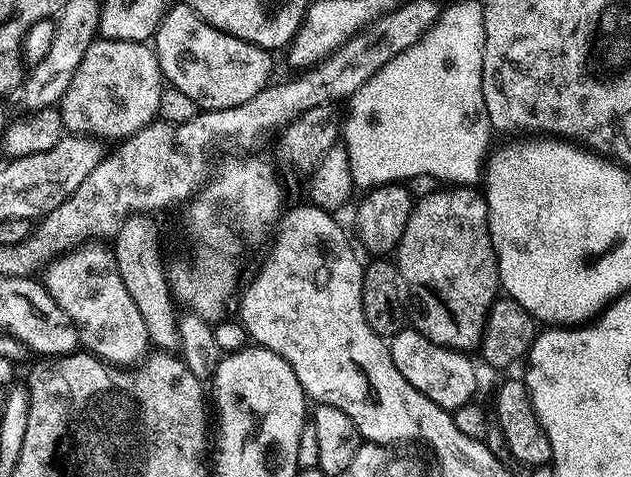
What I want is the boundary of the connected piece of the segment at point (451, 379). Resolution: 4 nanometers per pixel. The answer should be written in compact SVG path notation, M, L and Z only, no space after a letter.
M406 326L398 335L391 337L390 347L394 364L398 366L398 372L402 374L402 378L406 378L406 382L410 382L410 386L414 386L414 390L426 394L426 398L430 398L430 402L449 410L455 410L464 404L473 403L475 396L472 395L476 392L476 368L472 365L471 358L468 357L471 355L455 348L447 348L431 340L423 330L416 326L413 328Z

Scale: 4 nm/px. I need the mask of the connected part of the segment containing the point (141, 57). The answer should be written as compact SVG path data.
M96 38L86 54L82 54L82 62L78 62L78 70L74 70L74 78L70 78L70 86L66 86L66 94L60 99L60 117L69 133L95 138L100 142L119 142L133 136L159 117L158 102L165 87L166 81L160 74L158 58L147 43Z

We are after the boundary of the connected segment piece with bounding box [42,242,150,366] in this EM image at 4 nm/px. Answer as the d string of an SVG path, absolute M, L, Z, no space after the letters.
M89 242L71 252L57 256L48 265L42 276L42 283L48 292L62 306L62 310L72 319L80 333L80 344L92 355L117 366L136 366L149 355L150 341L146 334L146 322L142 322L142 314L138 314L138 306L134 306L134 298L130 298L130 290L126 290L126 282L122 282L122 274L118 274L116 257L104 246Z

